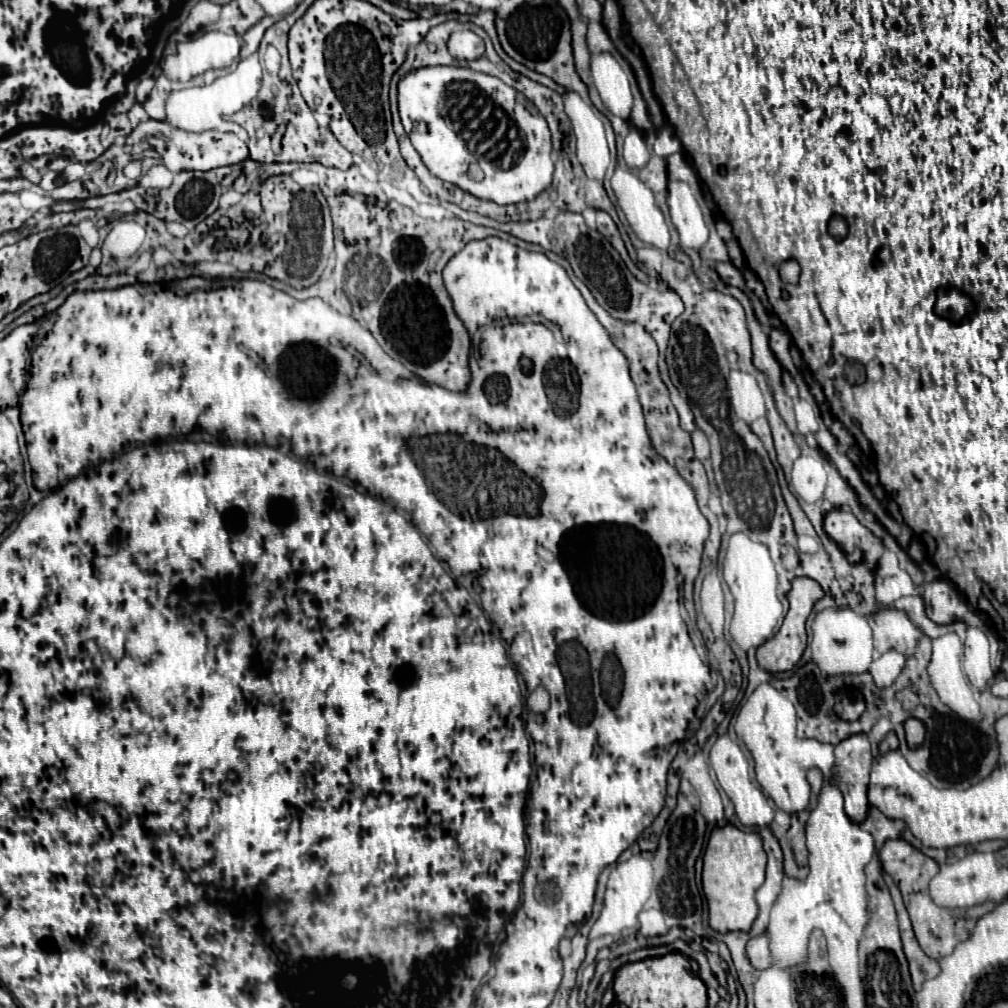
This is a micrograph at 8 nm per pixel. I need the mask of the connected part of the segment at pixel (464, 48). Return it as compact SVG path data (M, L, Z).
M469 29L453 31L447 41L447 47L449 47L449 53L455 55L455 59L467 59L467 61L481 57L485 51L483 39Z

